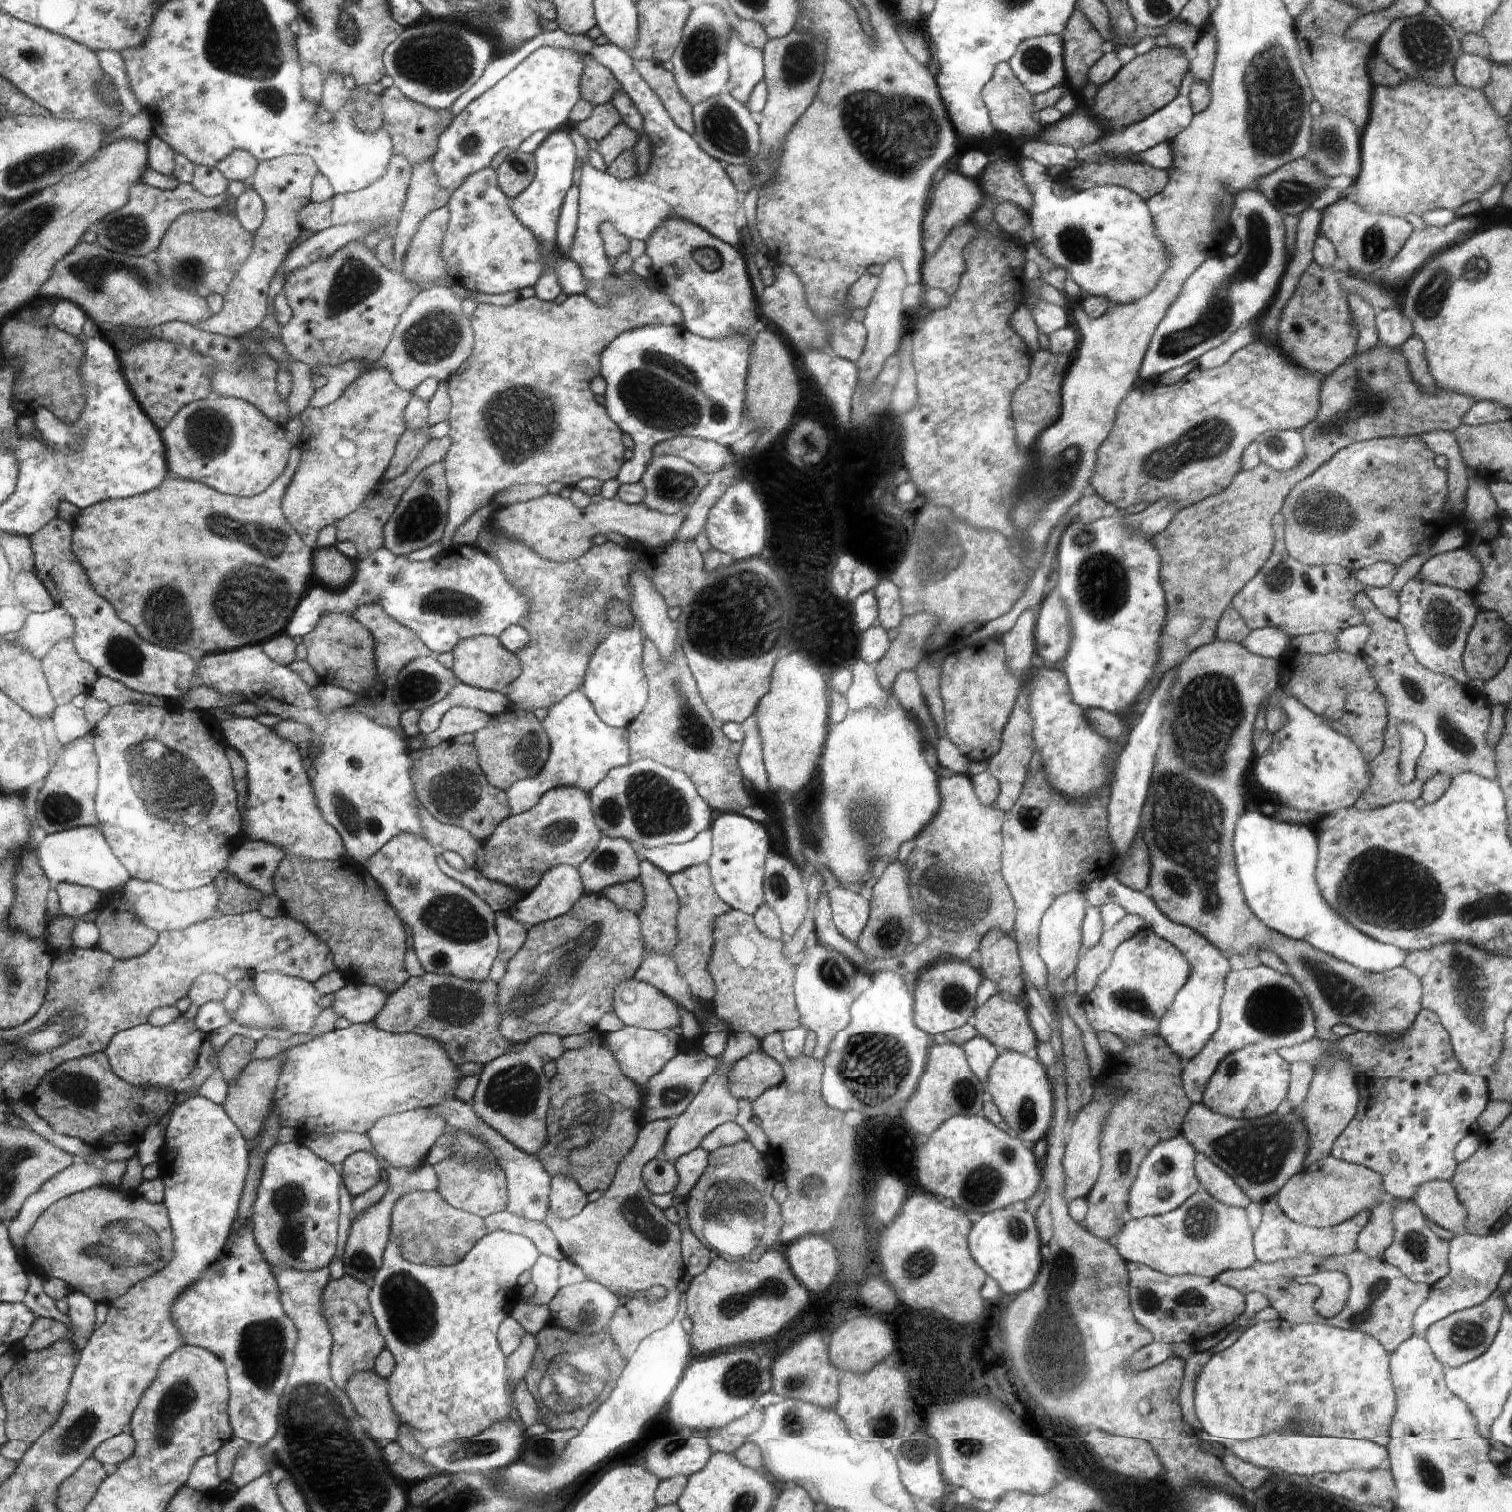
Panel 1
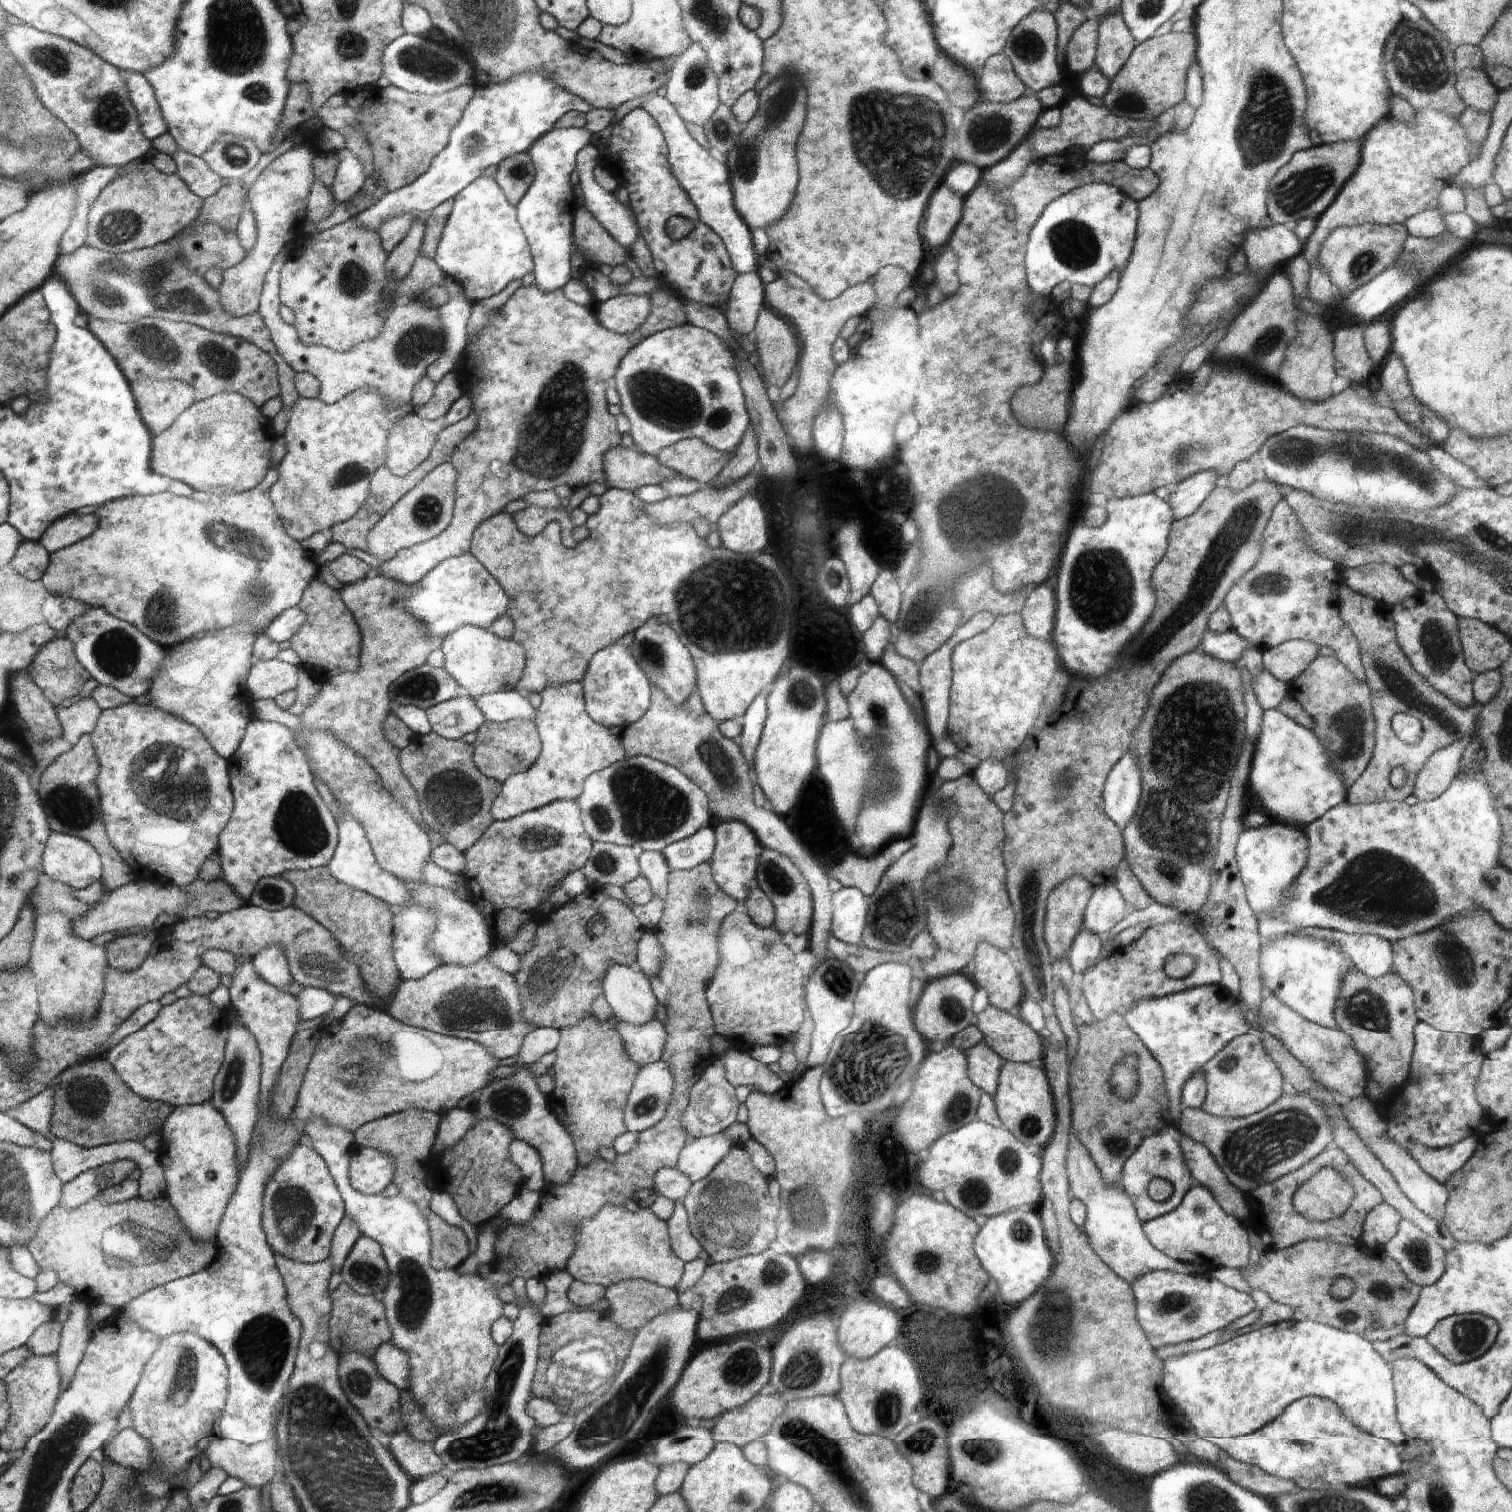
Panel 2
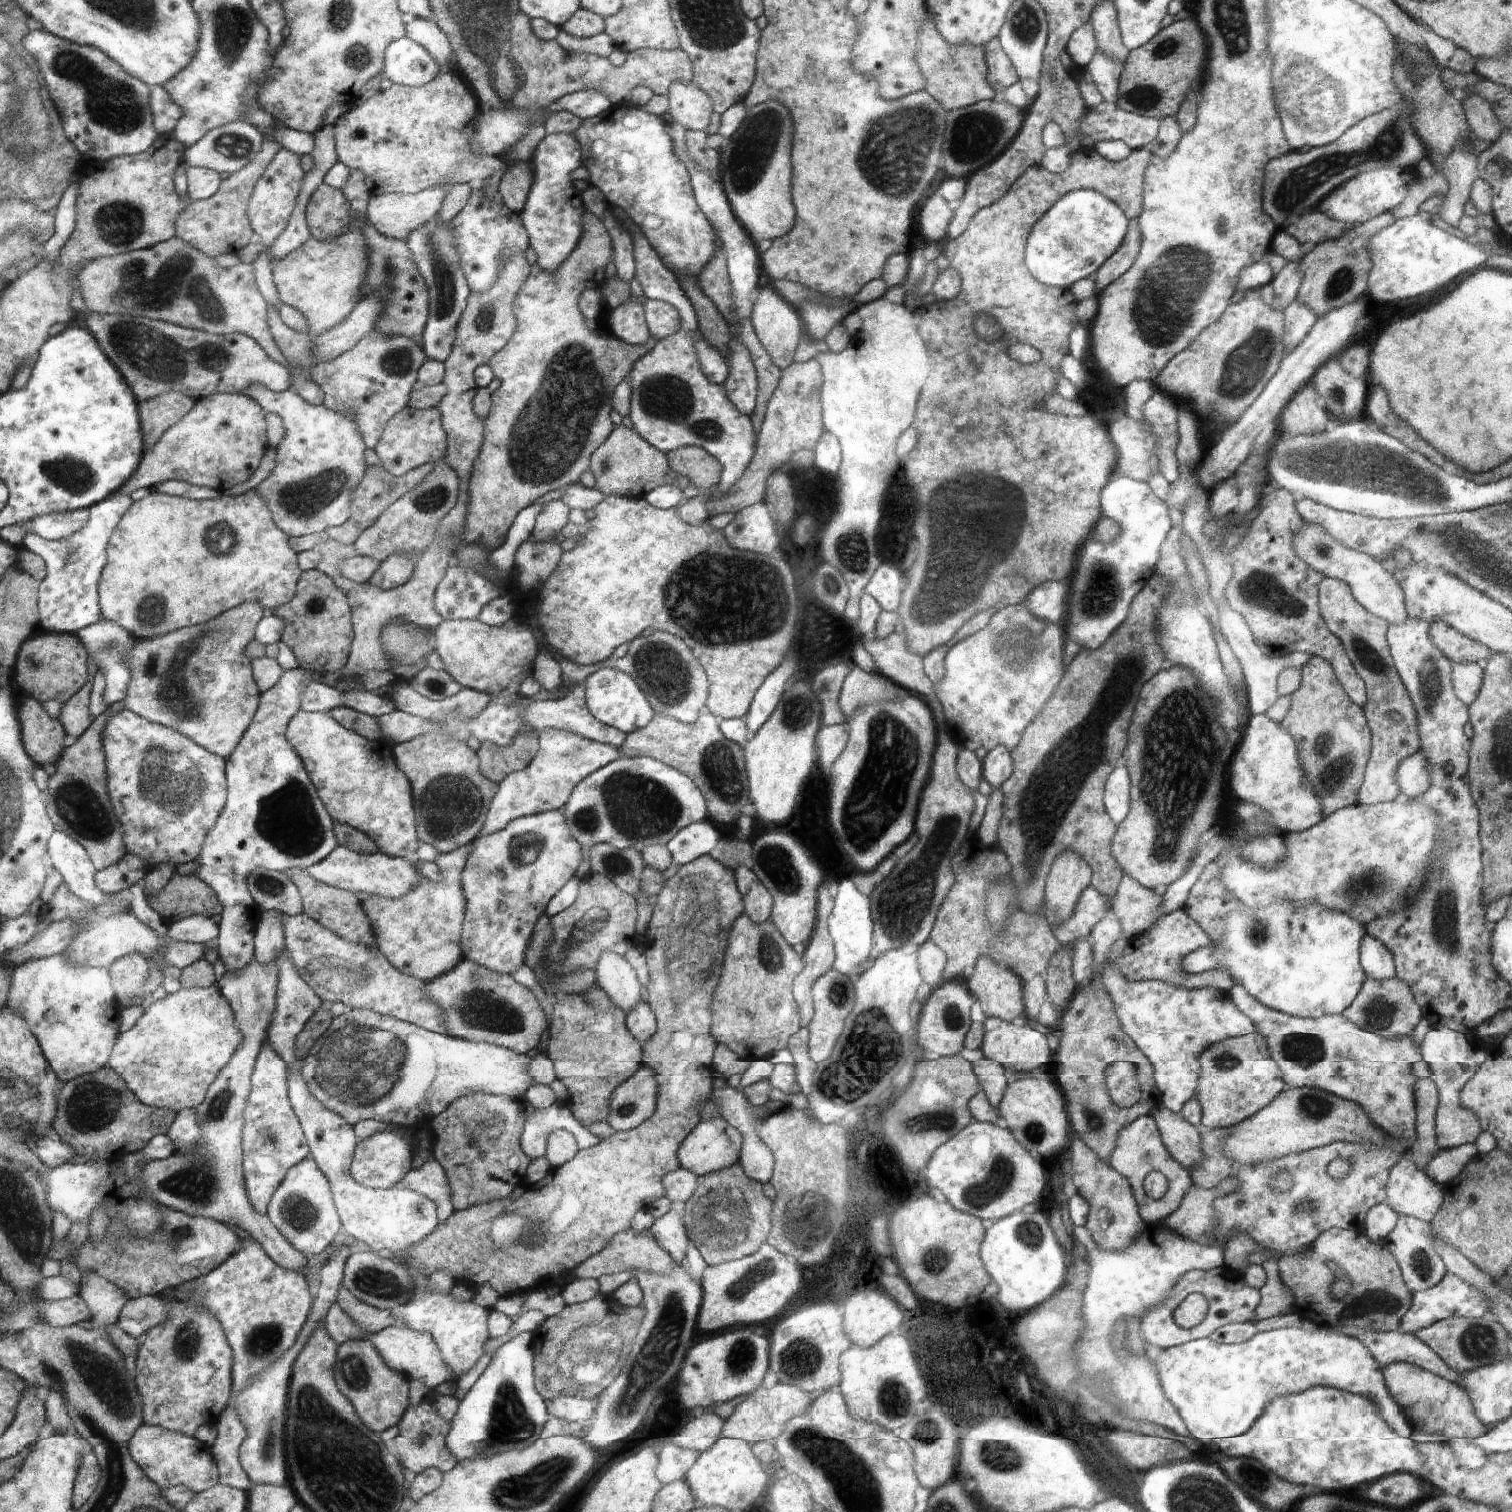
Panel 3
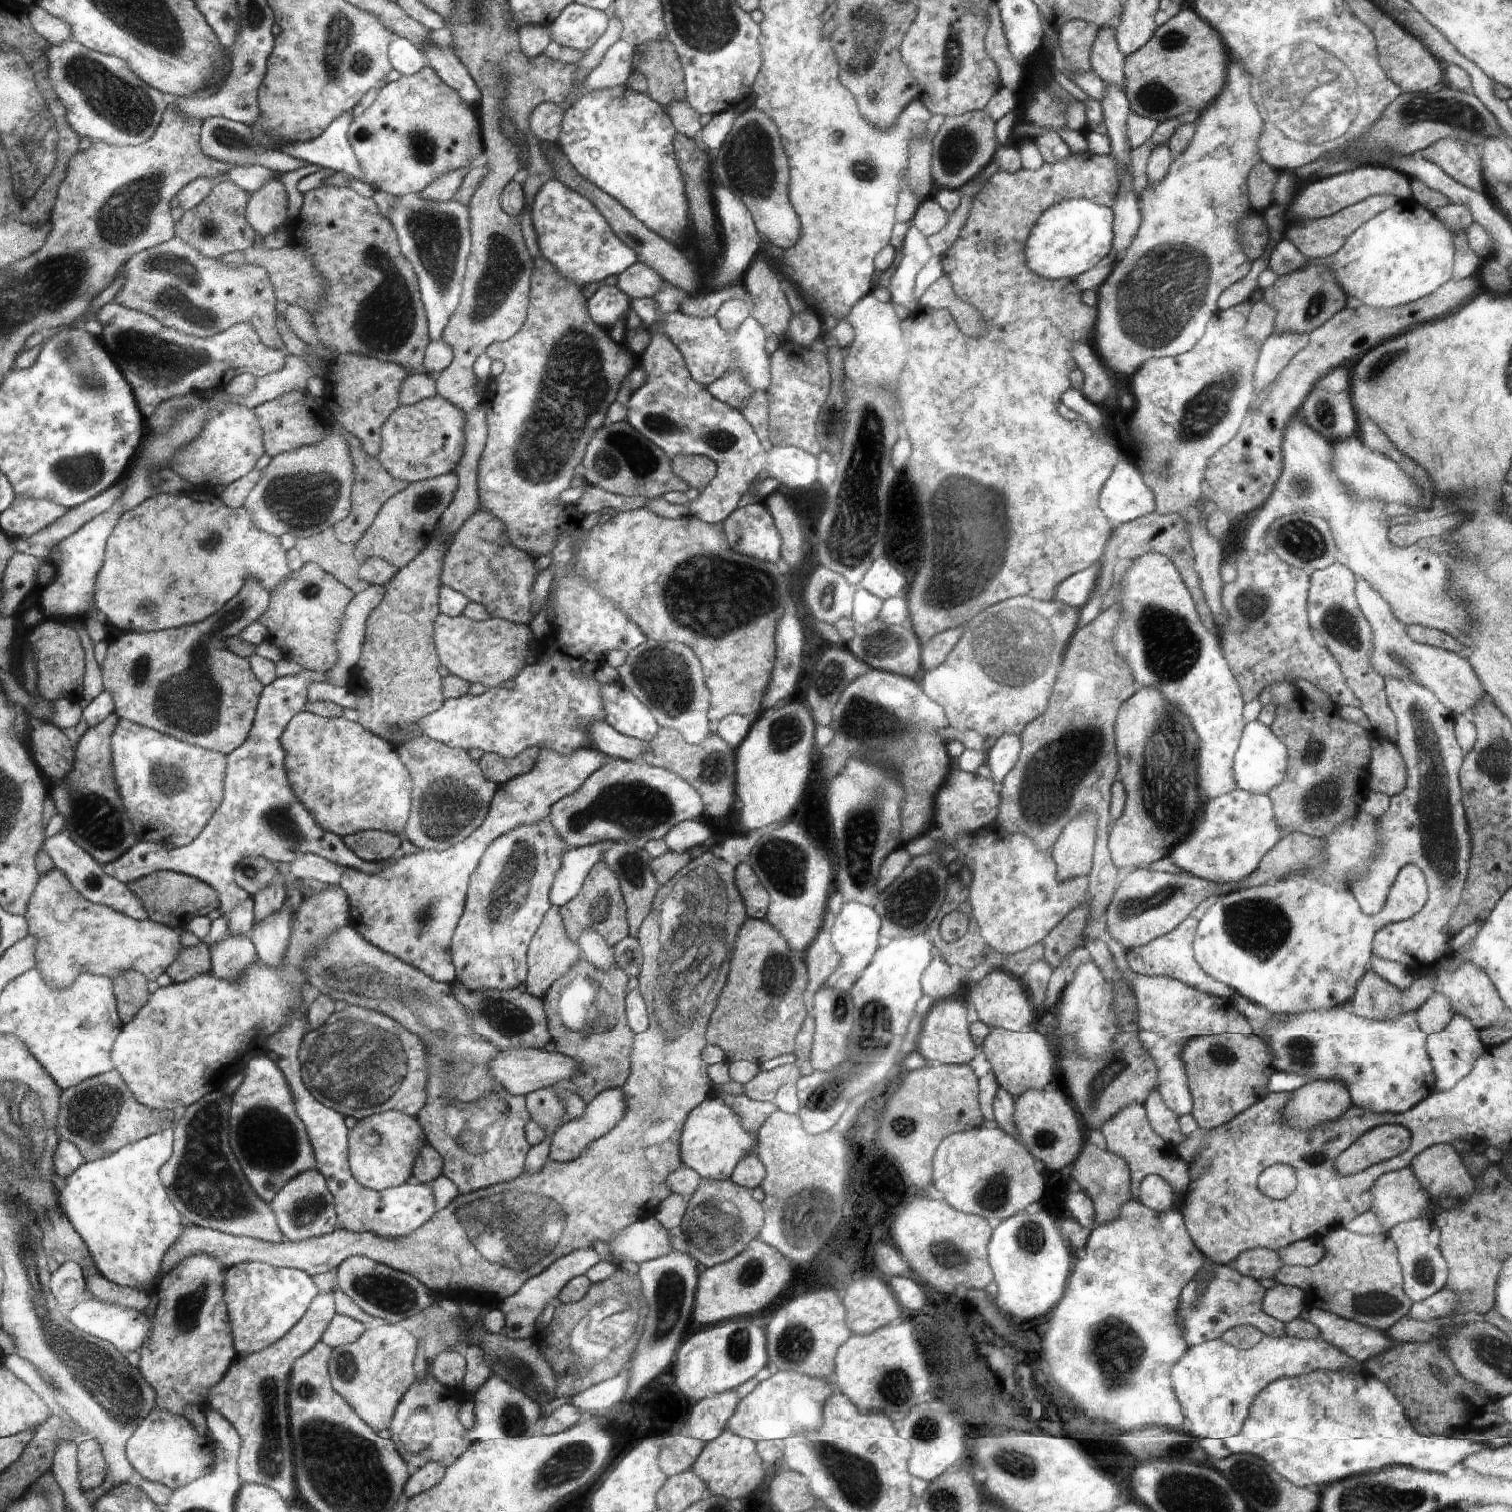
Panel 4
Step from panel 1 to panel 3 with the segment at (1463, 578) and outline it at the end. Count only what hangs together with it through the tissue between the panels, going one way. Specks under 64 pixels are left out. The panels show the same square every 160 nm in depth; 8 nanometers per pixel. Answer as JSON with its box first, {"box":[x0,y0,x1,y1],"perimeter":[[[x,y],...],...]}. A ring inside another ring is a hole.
{"box":[1294,522,1407,626],"perimeter":[[[1306,522],[1302,526],[1302,530],[1294,536],[1294,550],[1306,564],[1310,564],[1310,568],[1346,582],[1354,598],[1370,614],[1383,618],[1388,626],[1390,623],[1402,622],[1407,617],[1403,588],[1395,574],[1392,571],[1388,574],[1389,570],[1378,560],[1372,560],[1370,555],[1342,546],[1328,532],[1322,532],[1318,524]]]}

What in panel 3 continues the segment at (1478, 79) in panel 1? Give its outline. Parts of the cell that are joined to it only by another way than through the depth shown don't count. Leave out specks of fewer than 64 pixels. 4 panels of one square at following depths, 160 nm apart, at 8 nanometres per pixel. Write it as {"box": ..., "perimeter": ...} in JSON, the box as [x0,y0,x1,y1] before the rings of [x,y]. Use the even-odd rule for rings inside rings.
{"box":[1462,93,1504,145],"perimeter":[[[1476,93],[1466,95],[1462,104],[1469,124],[1469,132],[1474,134],[1478,140],[1484,140],[1486,144],[1491,145],[1497,141],[1504,128],[1495,115],[1493,106]]]}

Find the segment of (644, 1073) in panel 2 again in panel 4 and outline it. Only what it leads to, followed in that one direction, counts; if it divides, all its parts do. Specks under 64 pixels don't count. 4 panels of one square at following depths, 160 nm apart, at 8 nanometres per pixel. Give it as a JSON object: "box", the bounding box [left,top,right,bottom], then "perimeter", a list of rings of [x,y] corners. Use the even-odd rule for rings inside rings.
{"box":[549,1087,629,1163],"perimeter":[[[621,1087],[602,1091],[589,1105],[586,1105],[582,1117],[572,1120],[567,1118],[553,1132],[549,1160],[558,1161],[559,1163],[576,1160],[582,1154],[582,1151],[589,1147],[590,1143],[612,1131],[616,1124],[620,1124],[624,1120],[624,1116],[628,1114],[628,1102],[629,1098],[626,1096],[626,1092],[622,1091]]]}

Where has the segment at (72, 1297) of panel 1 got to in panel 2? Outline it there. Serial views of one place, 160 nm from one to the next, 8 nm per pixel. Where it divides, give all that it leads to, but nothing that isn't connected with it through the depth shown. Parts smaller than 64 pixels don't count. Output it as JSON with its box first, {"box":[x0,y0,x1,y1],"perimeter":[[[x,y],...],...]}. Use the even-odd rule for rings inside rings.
{"box":[56,1298,90,1392],"perimeter":[[[80,1298],[70,1305],[71,1317],[65,1323],[61,1349],[56,1354],[61,1364],[63,1392],[71,1387],[90,1344],[90,1311],[89,1304],[80,1302]]]}

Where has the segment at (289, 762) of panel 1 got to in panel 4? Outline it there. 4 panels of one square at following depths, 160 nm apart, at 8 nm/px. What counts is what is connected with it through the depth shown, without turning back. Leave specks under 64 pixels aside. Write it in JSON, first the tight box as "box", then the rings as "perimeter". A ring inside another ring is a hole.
{"box":[104,669,391,936],"perimeter":[[[304,669],[293,675],[278,677],[266,685],[258,703],[257,718],[242,748],[230,754],[230,772],[225,772],[223,799],[210,817],[209,824],[201,834],[185,847],[166,846],[154,842],[138,840],[120,858],[104,865],[109,877],[129,885],[135,880],[144,879],[156,871],[176,871],[191,874],[209,884],[219,898],[222,916],[227,918],[229,934],[248,936],[256,921],[254,900],[249,892],[234,880],[236,864],[246,856],[265,857],[273,862],[292,862],[315,854],[316,856],[348,865],[365,874],[378,874],[391,861],[368,862],[362,860],[350,849],[340,836],[322,828],[314,814],[304,808],[302,800],[296,796],[290,782],[286,764],[286,750],[282,748],[280,734],[305,708],[309,702],[309,685],[314,681],[326,681],[320,671]]]}

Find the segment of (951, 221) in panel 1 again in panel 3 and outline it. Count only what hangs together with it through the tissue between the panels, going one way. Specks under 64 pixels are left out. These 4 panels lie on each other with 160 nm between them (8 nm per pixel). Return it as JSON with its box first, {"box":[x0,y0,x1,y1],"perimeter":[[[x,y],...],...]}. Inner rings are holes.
{"box":[919,191,953,243],"perimeter":[[[934,191],[919,212],[919,234],[927,242],[938,243],[946,236],[952,212],[953,206]]]}

